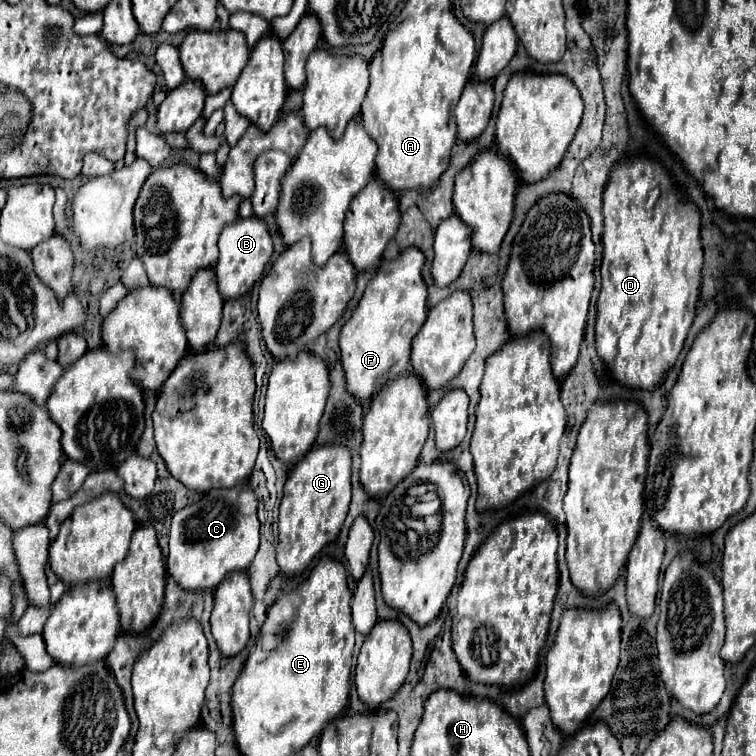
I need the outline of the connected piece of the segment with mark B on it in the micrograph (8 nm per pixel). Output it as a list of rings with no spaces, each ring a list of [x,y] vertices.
[[[257,216],[237,218],[233,224],[225,224],[219,236],[219,260],[215,264],[221,296],[229,300],[249,292],[253,284],[261,278],[267,262],[271,260],[271,254],[273,254],[273,240],[267,224],[261,218]]]

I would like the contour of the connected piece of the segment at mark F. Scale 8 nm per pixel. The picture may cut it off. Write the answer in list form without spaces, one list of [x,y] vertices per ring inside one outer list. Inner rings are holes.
[[[405,248],[395,260],[385,260],[369,286],[365,288],[365,294],[355,308],[351,320],[343,326],[341,336],[339,336],[339,346],[341,346],[341,362],[343,362],[343,372],[347,378],[347,388],[357,400],[369,400],[375,392],[379,392],[387,380],[393,380],[401,374],[407,372],[409,366],[409,354],[411,354],[411,340],[419,332],[421,324],[427,318],[427,286],[423,280],[423,270],[425,266],[425,254],[417,252],[417,248]]]

